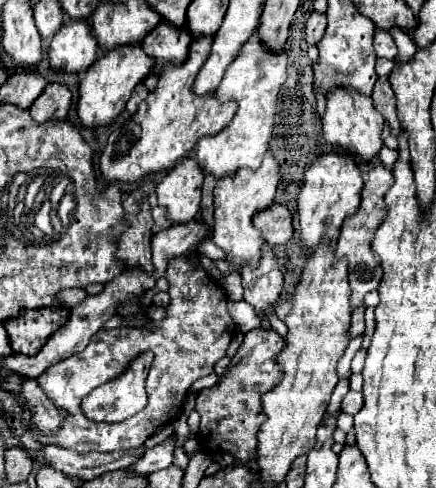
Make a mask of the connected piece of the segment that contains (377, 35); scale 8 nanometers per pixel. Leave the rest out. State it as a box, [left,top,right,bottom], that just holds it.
[374,30,398,60]

